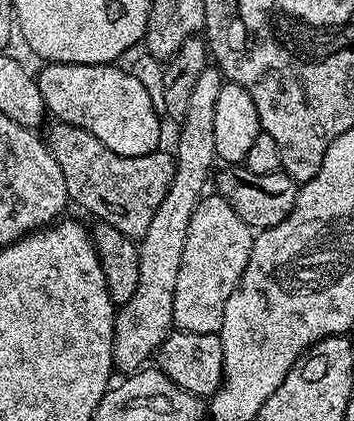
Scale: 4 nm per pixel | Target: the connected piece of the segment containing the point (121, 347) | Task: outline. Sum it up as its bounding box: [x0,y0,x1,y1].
[114,65,223,373]

